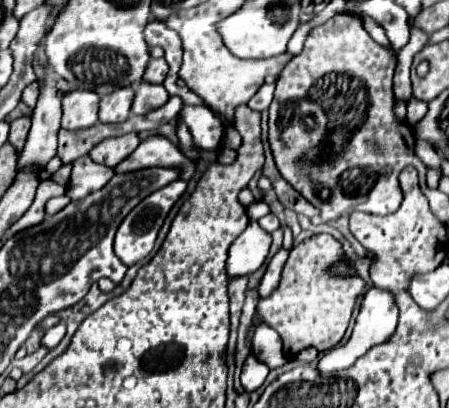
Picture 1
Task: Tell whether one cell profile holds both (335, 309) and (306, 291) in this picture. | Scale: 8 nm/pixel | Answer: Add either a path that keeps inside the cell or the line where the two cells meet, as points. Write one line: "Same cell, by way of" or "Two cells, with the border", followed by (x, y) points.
Same cell, by way of (314, 306)

